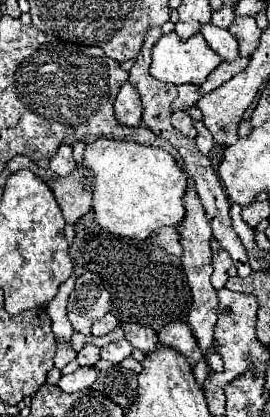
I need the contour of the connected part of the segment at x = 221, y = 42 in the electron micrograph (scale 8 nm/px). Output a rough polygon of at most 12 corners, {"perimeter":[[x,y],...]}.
{"perimeter":[[206,24],[200,32],[208,46],[232,62],[238,44],[228,30]]}

